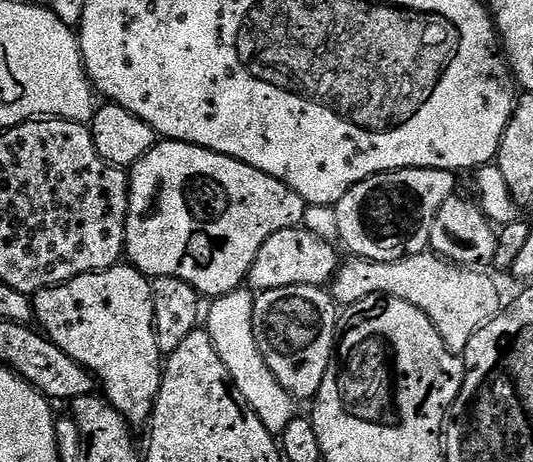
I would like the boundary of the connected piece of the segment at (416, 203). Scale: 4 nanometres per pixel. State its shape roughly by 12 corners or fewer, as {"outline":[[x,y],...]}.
{"outline":[[399,169],[355,184],[335,206],[360,260],[430,246],[456,194],[450,169]]}

